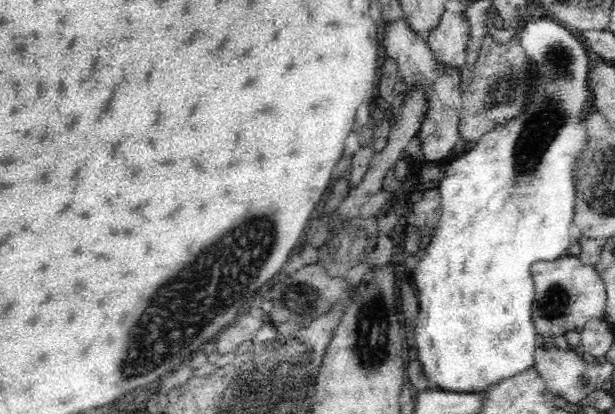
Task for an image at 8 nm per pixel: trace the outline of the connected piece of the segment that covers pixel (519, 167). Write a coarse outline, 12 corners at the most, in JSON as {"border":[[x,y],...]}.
{"border":[[529,19],[533,97],[445,165],[413,269],[435,389],[535,367],[537,261],[575,245],[591,67]]}

